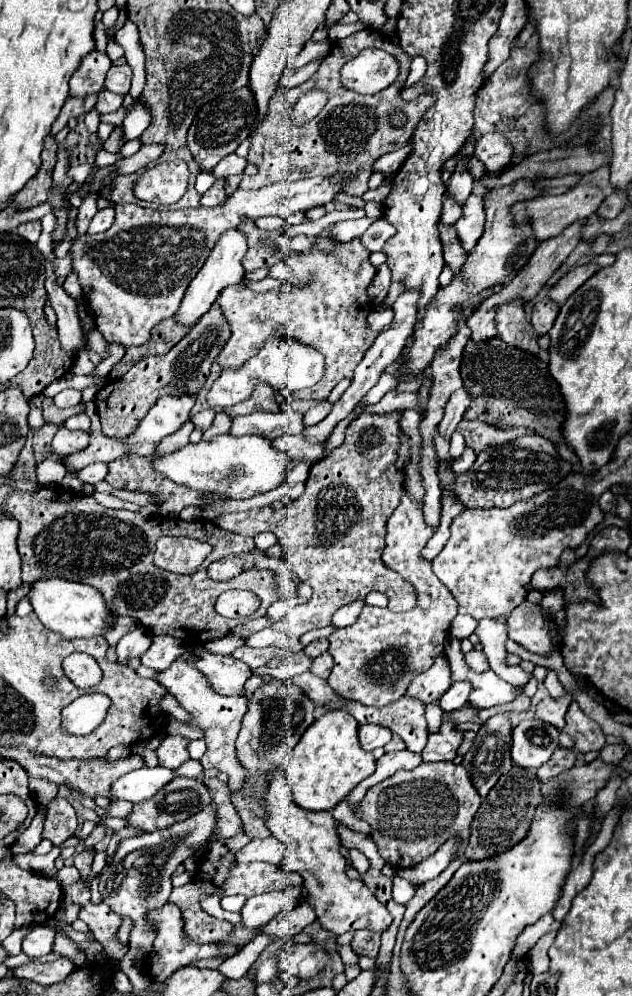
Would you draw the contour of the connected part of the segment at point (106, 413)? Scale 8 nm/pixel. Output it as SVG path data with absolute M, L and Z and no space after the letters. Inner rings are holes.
M218 304L206 312L196 326L164 356L150 356L136 362L128 374L116 382L102 386L96 394L96 412L102 422L102 432L108 438L128 438L146 412L154 406L160 394L198 394L206 376L210 374L212 362L218 358L222 346L230 338L230 324L226 322Z

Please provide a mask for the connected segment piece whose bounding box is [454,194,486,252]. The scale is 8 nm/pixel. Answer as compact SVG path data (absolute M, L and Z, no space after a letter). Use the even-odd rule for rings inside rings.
M470 196L464 204L464 214L460 220L456 220L454 228L458 230L458 238L464 246L466 252L470 252L478 238L482 236L482 226L484 226L484 212L482 212L482 196Z

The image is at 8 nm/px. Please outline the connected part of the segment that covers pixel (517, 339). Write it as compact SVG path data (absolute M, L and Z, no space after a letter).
M518 302L500 306L498 318L496 318L496 328L498 328L498 336L506 344L520 348L532 356L540 354L538 334L532 328L532 324L526 320L526 314Z

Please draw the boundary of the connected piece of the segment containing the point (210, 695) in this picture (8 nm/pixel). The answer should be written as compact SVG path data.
M176 658L170 668L158 672L156 682L160 682L170 694L174 694L178 704L194 716L190 724L204 730L204 740L206 740L208 748L206 748L204 756L200 758L200 764L206 770L208 768L218 768L220 772L226 772L228 778L230 778L230 784L232 784L232 792L240 790L244 786L244 780L248 778L248 772L242 768L242 764L236 758L234 742L236 742L238 730L242 726L244 712L248 708L246 698L244 696L220 696L220 694L216 694L208 686L208 680L198 672L198 668L184 658Z

